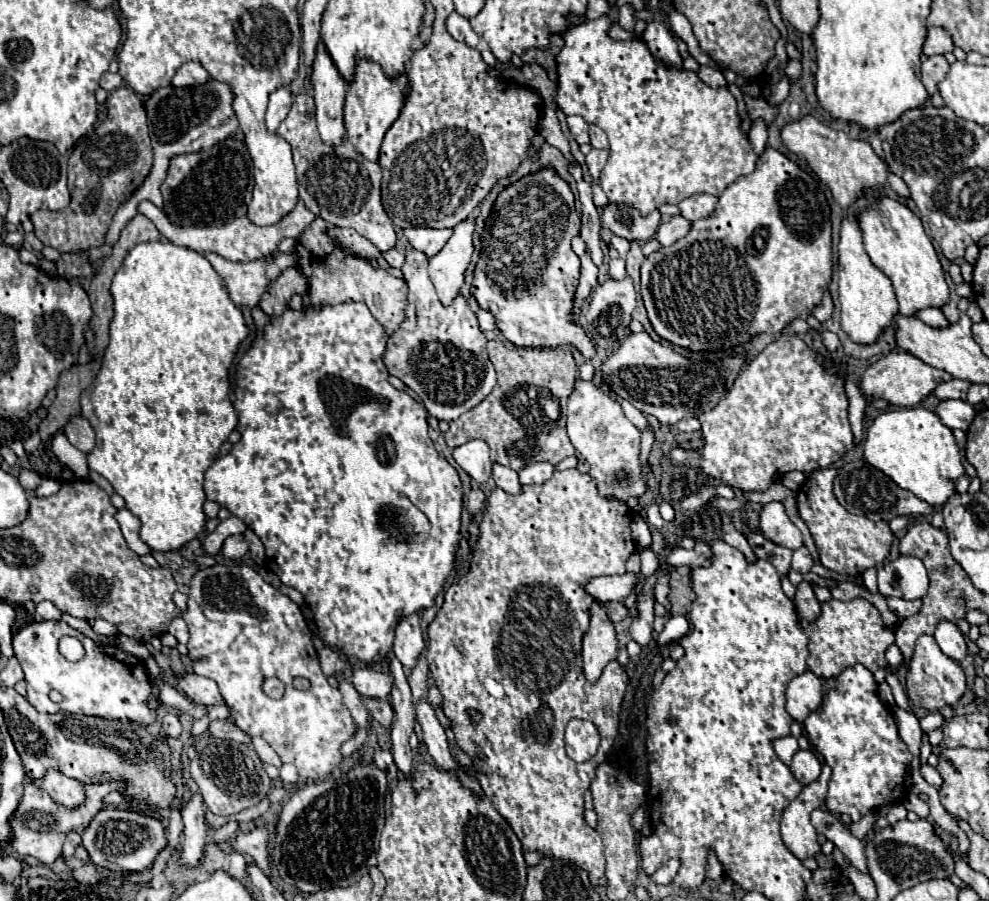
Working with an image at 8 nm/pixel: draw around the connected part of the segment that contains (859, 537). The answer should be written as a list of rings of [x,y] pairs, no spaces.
[[[837,467],[809,473],[807,481],[801,485],[797,493],[797,507],[801,519],[807,523],[817,543],[821,565],[835,573],[856,577],[889,555],[893,533],[889,529],[889,523],[873,523],[871,519],[857,517],[839,505],[839,501],[833,495],[833,479],[837,477],[837,473]]]

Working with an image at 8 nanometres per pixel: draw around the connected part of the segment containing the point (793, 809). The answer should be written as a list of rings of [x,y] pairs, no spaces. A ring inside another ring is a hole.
[[[823,763],[821,775],[817,777],[817,781],[805,785],[803,791],[783,811],[783,817],[781,817],[783,843],[801,861],[815,857],[821,851],[821,845],[817,843],[817,833],[809,821],[809,815],[813,809],[825,803],[829,777],[831,777],[831,769]]]

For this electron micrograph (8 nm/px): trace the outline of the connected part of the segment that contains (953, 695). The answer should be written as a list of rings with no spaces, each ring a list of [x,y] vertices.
[[[921,635],[917,639],[915,651],[909,663],[909,671],[907,671],[905,691],[911,705],[927,709],[927,711],[941,711],[943,707],[957,703],[965,693],[965,675],[961,665],[949,659],[947,655],[943,655],[933,635]]]

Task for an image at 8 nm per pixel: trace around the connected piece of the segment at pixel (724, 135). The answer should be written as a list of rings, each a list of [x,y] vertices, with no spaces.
[[[605,15],[599,19],[587,19],[581,17],[581,23],[577,25],[569,25],[567,31],[563,33],[563,49],[557,55],[557,75],[559,75],[559,85],[557,85],[557,105],[565,115],[581,115],[587,123],[595,123],[599,125],[611,143],[609,149],[609,159],[605,169],[601,171],[601,189],[605,191],[605,195],[609,197],[609,203],[625,203],[629,207],[635,207],[643,217],[647,217],[651,211],[655,211],[657,207],[665,205],[665,203],[673,203],[677,205],[681,199],[691,197],[691,195],[699,195],[699,193],[711,193],[711,195],[721,195],[733,181],[737,181],[743,175],[749,175],[755,171],[755,163],[757,163],[757,155],[753,153],[747,137],[741,131],[741,121],[737,115],[737,101],[731,95],[731,91],[727,87],[717,87],[711,89],[709,85],[705,85],[693,71],[685,71],[685,69],[669,69],[667,65],[655,61],[655,57],[651,55],[649,47],[645,45],[645,41],[639,39],[631,39],[631,41],[615,41],[607,35],[607,27],[611,27],[613,21]]]

